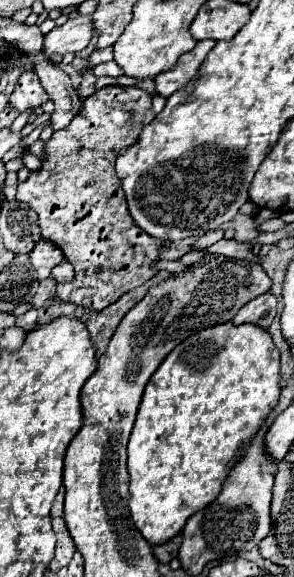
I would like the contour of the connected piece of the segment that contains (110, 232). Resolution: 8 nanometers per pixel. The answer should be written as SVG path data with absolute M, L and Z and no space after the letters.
M107 86L97 90L93 96L85 98L77 120L73 120L65 130L55 132L45 144L47 158L43 158L43 170L31 172L29 180L19 184L17 200L29 204L39 214L41 236L49 242L55 242L75 268L73 280L57 286L57 296L65 302L103 310L117 302L125 292L135 290L159 272L153 266L159 262L159 248L163 246L163 240L145 234L133 222L127 210L125 194L121 190L121 180L115 174L115 160L119 152L135 144L143 126L155 118L155 112L151 110L151 98L153 96L141 88Z

